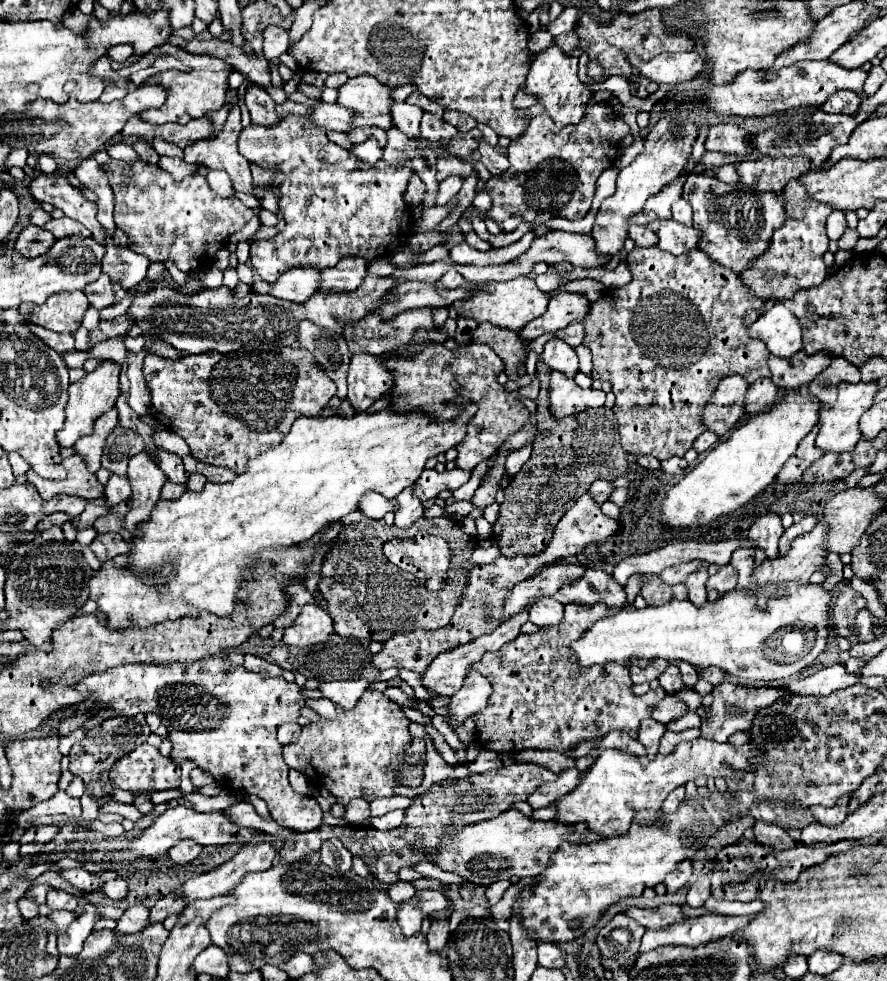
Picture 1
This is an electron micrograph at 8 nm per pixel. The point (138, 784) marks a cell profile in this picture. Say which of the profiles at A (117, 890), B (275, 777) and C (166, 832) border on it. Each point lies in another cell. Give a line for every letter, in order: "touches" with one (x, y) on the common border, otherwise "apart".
A: apart
B: touches (172, 761)
C: apart

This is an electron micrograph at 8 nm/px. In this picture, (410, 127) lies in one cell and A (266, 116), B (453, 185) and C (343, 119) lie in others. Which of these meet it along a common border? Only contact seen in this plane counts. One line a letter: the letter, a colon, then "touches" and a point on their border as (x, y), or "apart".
A: apart
B: apart
C: apart

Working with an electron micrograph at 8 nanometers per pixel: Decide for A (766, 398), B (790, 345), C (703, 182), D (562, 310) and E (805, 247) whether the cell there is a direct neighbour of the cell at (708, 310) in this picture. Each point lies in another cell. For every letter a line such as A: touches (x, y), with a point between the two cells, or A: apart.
A: touches (760, 378)
B: touches (759, 339)
C: touches (719, 263)
D: touches (588, 313)
E: touches (751, 289)

